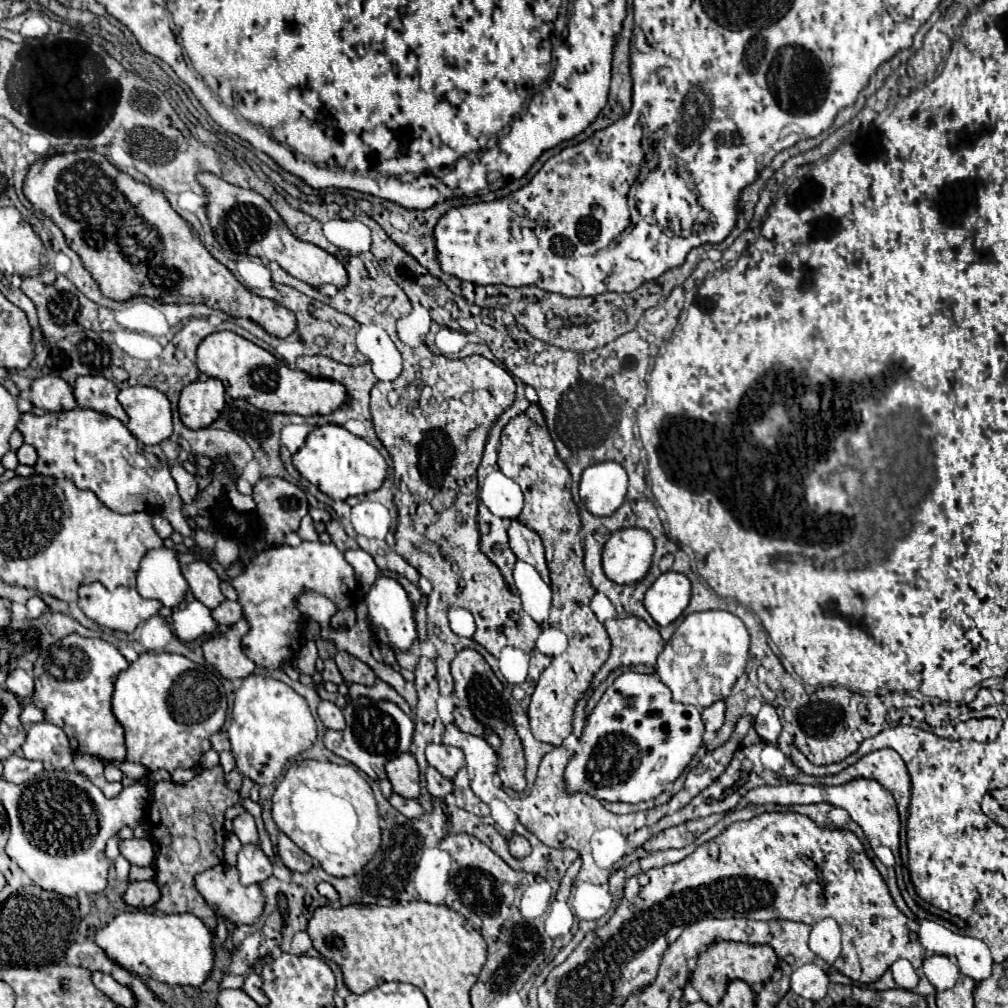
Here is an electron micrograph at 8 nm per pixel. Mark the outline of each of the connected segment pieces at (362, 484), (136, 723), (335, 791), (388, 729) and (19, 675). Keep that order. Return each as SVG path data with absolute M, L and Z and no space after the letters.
M340 425L314 427L306 437L304 447L292 455L292 463L302 477L306 477L312 485L316 485L334 501L376 491L388 471L384 457L368 441L352 435Z
M142 653L134 663L130 663L130 667L126 671L122 671L114 683L114 697L112 697L112 713L116 715L116 721L124 727L124 739L126 739L126 761L138 763L142 767L146 767L148 771L158 771L158 769L166 769L168 773L174 773L176 769L192 769L198 765L200 755L204 751L210 749L210 737L214 733L218 733L226 721L226 695L224 695L224 687L220 683L220 675L206 665L198 665L190 659L186 659L184 655L176 655L176 653Z
M296 761L272 795L272 819L328 875L358 873L380 847L378 807L368 783L352 765Z
M358 697L356 701L348 701L344 707L346 729L344 731L326 731L324 745L338 757L350 761L360 771L364 771L372 779L384 779L384 763L406 753L412 745L414 723L412 719L390 701L372 701L368 697Z
M14 669L8 679L6 679L6 689L12 691L16 697L20 699L26 699L26 697L32 697L34 695L34 679L32 675L28 675L26 671L22 669Z

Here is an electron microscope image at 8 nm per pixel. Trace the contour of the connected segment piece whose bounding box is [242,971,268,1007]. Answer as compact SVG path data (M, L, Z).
M250 971L250 973L246 973L244 975L244 991L260 1005L260 1007L264 1007L266 1003L268 1003L268 999L266 999L266 995L260 991L260 985L262 985L262 979L254 973L254 971Z

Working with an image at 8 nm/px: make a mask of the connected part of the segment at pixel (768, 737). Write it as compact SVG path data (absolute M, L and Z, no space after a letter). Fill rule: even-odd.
M762 705L762 709L760 709L760 713L756 715L756 719L754 719L754 729L756 729L756 733L766 741L766 743L774 743L778 737L780 737L780 733L782 733L782 723L780 723L780 719L778 719L778 713L776 713L776 709L772 707L772 705Z

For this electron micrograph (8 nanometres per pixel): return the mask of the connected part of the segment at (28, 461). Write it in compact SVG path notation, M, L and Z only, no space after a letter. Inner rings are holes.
M22 445L16 455L22 465L30 465L30 467L36 465L36 449L32 445Z

